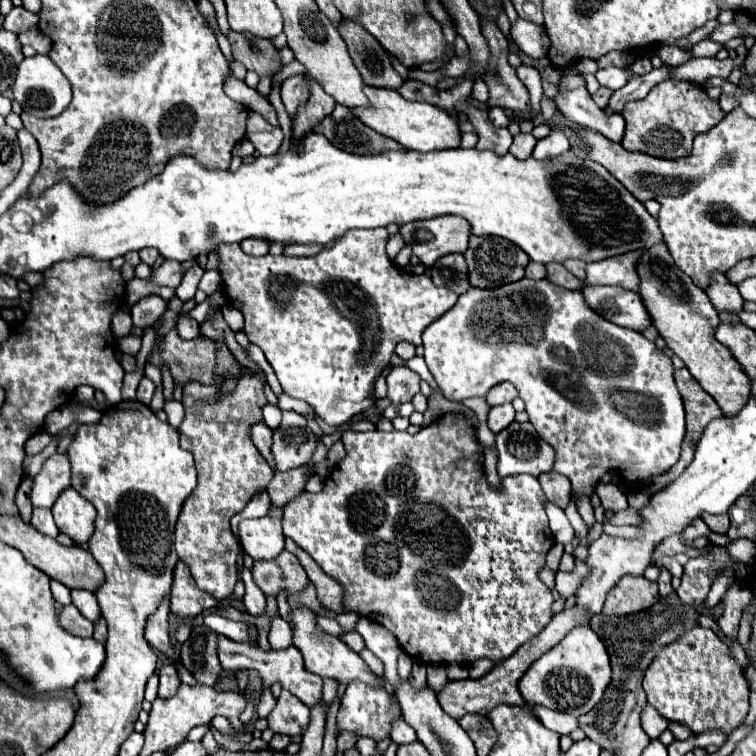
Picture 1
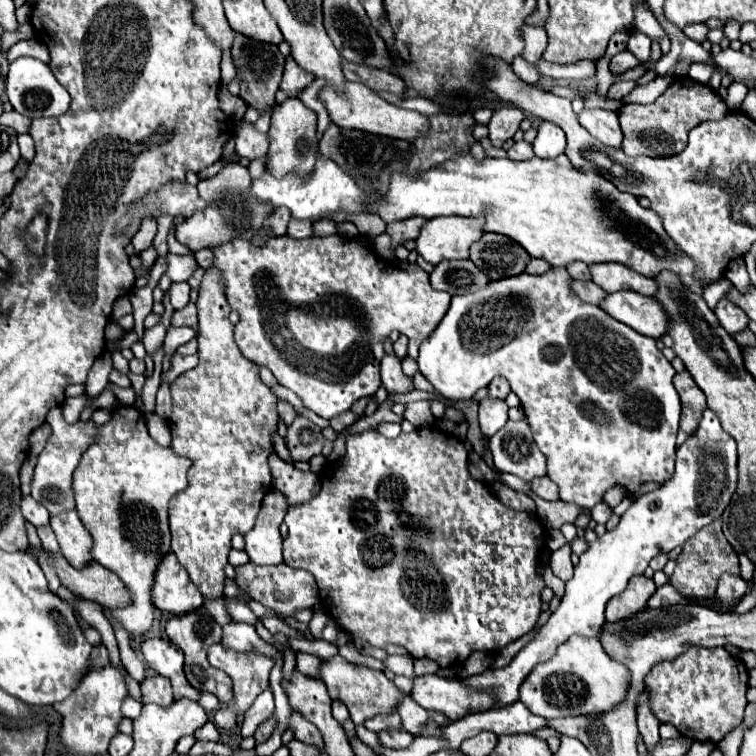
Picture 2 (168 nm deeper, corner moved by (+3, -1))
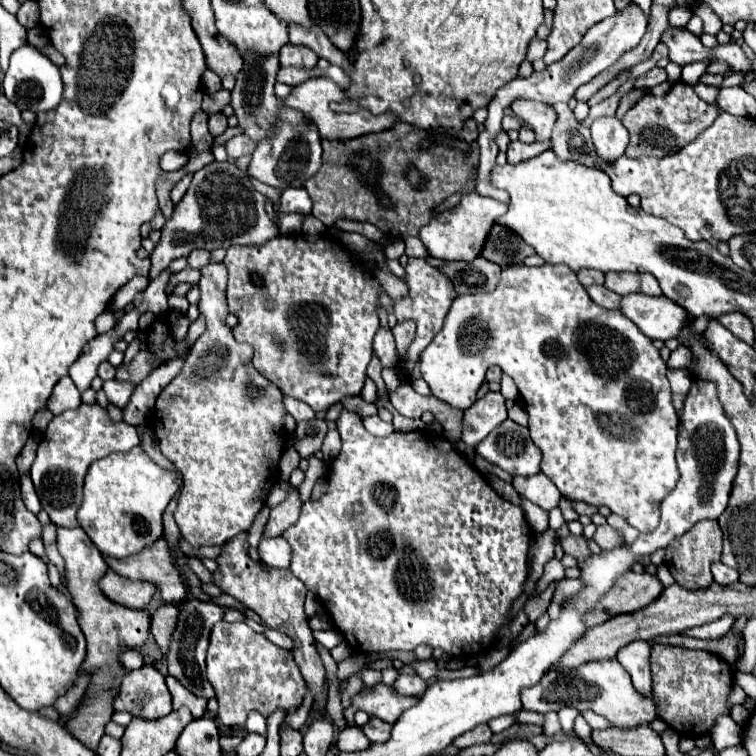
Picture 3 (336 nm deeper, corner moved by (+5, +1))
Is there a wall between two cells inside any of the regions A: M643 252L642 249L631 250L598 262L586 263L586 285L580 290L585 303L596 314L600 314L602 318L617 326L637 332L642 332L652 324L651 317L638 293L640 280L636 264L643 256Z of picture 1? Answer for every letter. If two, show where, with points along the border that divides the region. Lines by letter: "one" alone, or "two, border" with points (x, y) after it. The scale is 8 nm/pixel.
A: two, border (586, 285), (612, 284), (637, 292)

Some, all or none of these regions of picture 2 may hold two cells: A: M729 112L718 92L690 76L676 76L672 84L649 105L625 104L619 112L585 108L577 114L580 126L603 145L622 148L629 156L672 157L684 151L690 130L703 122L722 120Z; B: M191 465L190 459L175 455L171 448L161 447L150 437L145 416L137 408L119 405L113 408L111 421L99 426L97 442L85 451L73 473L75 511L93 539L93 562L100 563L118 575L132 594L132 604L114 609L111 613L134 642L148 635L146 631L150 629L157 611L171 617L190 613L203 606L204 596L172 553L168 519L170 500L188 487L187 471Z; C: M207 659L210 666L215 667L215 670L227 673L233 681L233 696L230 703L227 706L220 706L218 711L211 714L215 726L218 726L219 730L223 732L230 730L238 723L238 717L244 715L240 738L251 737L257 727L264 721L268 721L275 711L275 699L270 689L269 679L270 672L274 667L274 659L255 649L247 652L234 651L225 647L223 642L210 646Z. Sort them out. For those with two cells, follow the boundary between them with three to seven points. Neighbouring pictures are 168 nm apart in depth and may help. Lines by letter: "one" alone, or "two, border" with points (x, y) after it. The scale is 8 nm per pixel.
A: two, border (617, 113), (617, 122), (623, 134), (621, 147)
B: two, border (171, 550), (156, 566), (153, 573), (153, 582), (150, 585), (151, 603), (156, 611)
C: two, border (269, 688), (266, 688), (253, 701), (244, 714)

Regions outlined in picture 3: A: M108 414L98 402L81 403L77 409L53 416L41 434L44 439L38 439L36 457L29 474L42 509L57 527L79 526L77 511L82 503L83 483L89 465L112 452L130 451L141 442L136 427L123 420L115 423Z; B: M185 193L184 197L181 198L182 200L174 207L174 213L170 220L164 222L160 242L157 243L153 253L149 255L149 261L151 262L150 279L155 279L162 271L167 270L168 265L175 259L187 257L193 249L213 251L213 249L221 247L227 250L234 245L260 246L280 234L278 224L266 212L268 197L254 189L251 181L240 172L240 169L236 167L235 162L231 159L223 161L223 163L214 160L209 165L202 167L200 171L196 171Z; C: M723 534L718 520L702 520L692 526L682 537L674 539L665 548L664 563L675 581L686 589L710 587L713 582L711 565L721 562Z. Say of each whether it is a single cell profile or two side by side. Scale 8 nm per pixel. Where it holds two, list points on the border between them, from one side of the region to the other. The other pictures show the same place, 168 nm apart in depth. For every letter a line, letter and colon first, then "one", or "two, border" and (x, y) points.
A: one
B: one
C: one

